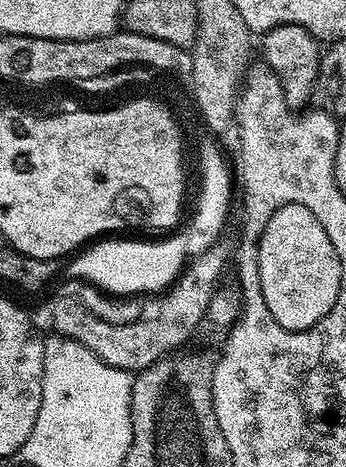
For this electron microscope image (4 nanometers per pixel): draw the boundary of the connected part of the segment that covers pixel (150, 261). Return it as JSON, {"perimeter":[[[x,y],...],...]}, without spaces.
{"perimeter":[[[209,138],[203,139],[199,144],[197,156],[199,158],[199,192],[191,218],[183,230],[178,229],[166,241],[157,242],[115,240],[119,238],[100,239],[88,245],[73,258],[76,259],[70,264],[68,275],[72,279],[94,284],[100,291],[111,296],[157,294],[166,291],[186,267],[190,258],[204,253],[209,246],[222,237],[225,218],[231,204],[231,194],[235,188],[232,169],[228,161],[226,164],[215,141]]]}

